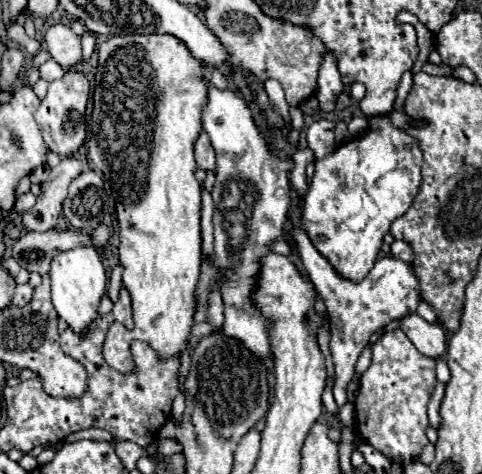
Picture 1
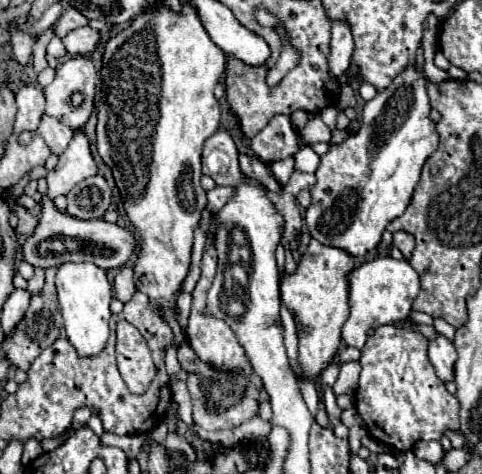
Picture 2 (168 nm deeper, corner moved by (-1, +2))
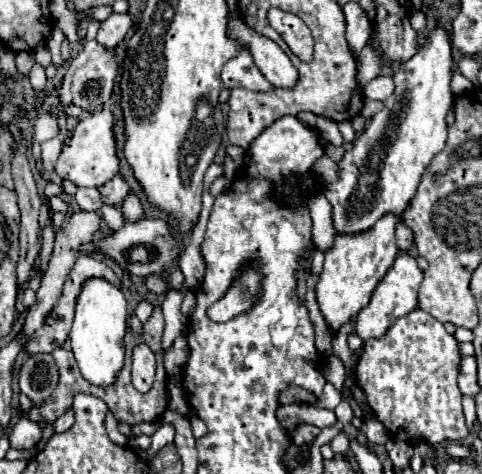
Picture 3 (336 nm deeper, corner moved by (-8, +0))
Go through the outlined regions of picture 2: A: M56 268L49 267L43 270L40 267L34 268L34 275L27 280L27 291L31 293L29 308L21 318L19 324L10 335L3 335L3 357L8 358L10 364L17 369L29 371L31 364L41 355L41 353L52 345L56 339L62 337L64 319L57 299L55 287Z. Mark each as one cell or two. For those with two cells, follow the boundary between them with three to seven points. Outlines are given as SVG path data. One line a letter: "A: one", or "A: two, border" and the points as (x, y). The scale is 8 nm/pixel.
A: two, border (44, 270), (43, 285), (32, 296)

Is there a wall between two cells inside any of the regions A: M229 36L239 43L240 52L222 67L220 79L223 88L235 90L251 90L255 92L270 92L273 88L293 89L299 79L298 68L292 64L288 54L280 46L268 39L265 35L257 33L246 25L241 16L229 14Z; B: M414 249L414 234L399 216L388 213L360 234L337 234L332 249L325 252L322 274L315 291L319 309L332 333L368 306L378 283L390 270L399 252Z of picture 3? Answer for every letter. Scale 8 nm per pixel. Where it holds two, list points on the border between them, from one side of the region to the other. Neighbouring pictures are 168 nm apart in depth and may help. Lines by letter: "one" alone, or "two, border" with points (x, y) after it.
A: two, border (241, 48), (245, 46), (248, 49), (253, 63), (273, 87)
B: two, border (400, 219), (394, 228), (395, 243), (399, 251)

